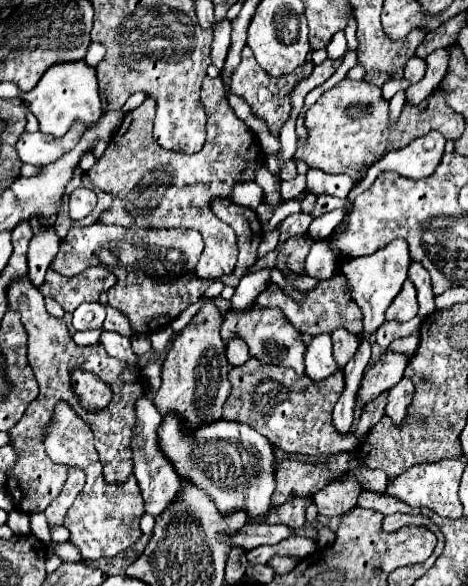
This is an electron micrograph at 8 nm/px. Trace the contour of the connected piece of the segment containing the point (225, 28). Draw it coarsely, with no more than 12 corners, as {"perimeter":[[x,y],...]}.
{"perimeter":[[223,19],[215,29],[211,57],[221,71],[231,45],[231,21]]}

